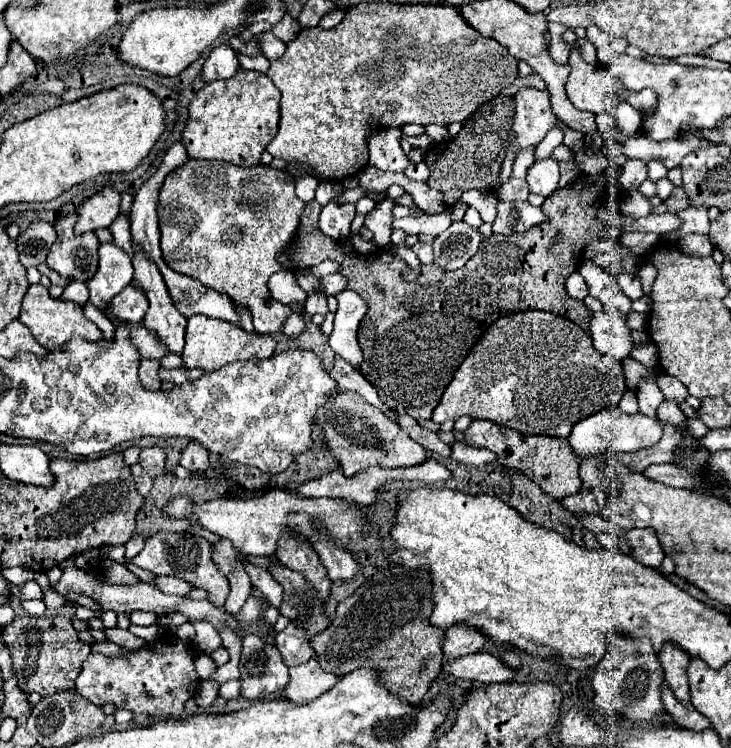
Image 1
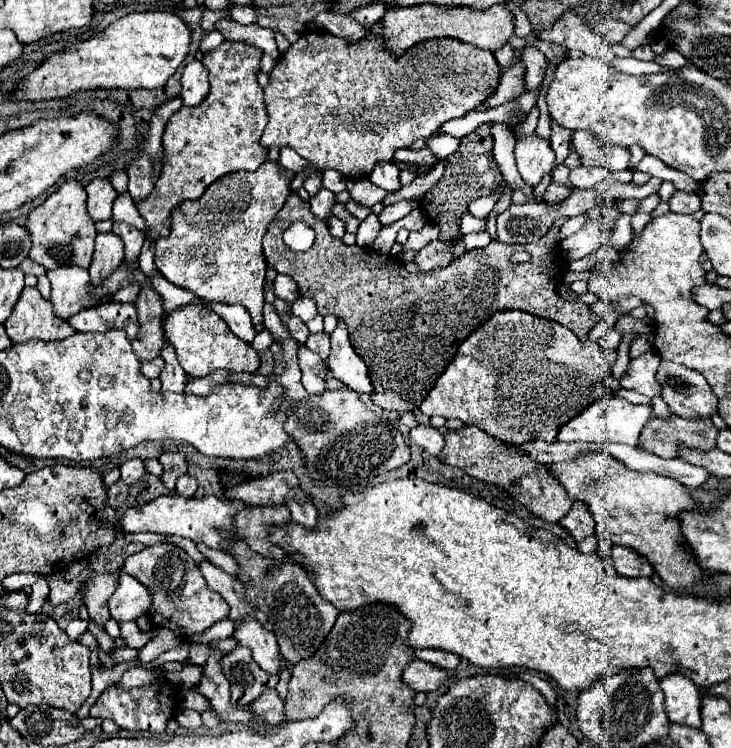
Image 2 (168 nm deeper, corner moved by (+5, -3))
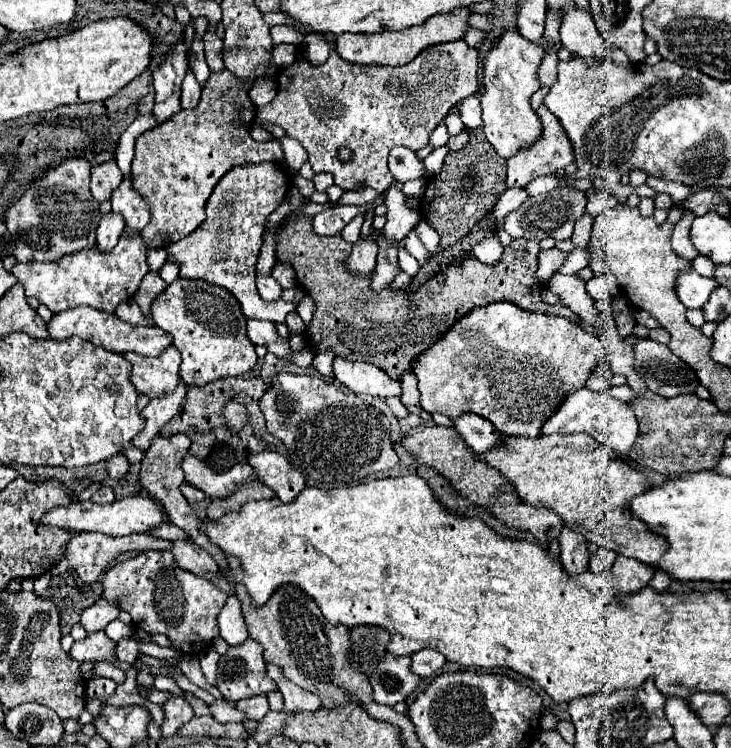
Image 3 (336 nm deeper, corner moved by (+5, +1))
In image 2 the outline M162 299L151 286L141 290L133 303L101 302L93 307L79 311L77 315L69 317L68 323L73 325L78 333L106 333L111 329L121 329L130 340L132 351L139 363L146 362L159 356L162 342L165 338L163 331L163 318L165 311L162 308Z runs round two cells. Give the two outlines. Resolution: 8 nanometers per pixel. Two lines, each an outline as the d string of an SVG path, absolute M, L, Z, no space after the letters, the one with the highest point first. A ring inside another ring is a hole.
M151 286L141 290L135 300L140 331L130 343L139 363L159 356L165 338L163 331L165 311L162 303L162 299Z
M106 300L79 311L67 320L78 333L106 333L111 329L121 329L128 340L132 340L140 331L135 302L116 303Z

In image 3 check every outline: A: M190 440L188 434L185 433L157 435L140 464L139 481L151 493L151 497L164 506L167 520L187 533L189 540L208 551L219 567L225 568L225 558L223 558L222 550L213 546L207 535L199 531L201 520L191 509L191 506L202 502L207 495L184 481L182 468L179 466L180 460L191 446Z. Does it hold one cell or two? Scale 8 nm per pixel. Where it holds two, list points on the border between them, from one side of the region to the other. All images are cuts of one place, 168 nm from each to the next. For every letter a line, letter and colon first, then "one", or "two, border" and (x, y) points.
A: two, border (185, 482), (179, 488), (179, 491), (190, 506)

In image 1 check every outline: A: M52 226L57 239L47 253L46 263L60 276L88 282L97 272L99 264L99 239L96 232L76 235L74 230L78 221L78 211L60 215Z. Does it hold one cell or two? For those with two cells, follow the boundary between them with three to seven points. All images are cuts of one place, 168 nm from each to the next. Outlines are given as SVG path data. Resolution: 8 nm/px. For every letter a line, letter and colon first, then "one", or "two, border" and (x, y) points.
A: one

